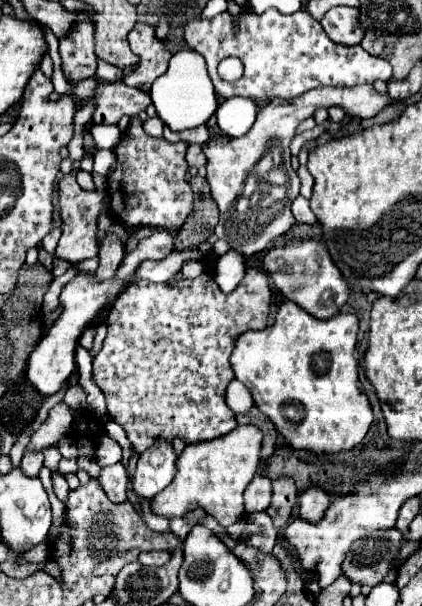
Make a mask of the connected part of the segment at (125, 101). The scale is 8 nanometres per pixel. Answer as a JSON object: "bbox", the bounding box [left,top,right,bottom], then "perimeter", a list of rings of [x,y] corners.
{"bbox":[91,80,149,124],"perimeter":[[[121,80],[119,82],[99,82],[91,102],[95,106],[95,112],[93,112],[95,124],[117,124],[121,116],[137,116],[141,110],[145,110],[149,104],[149,96],[139,88],[125,86]]]}

